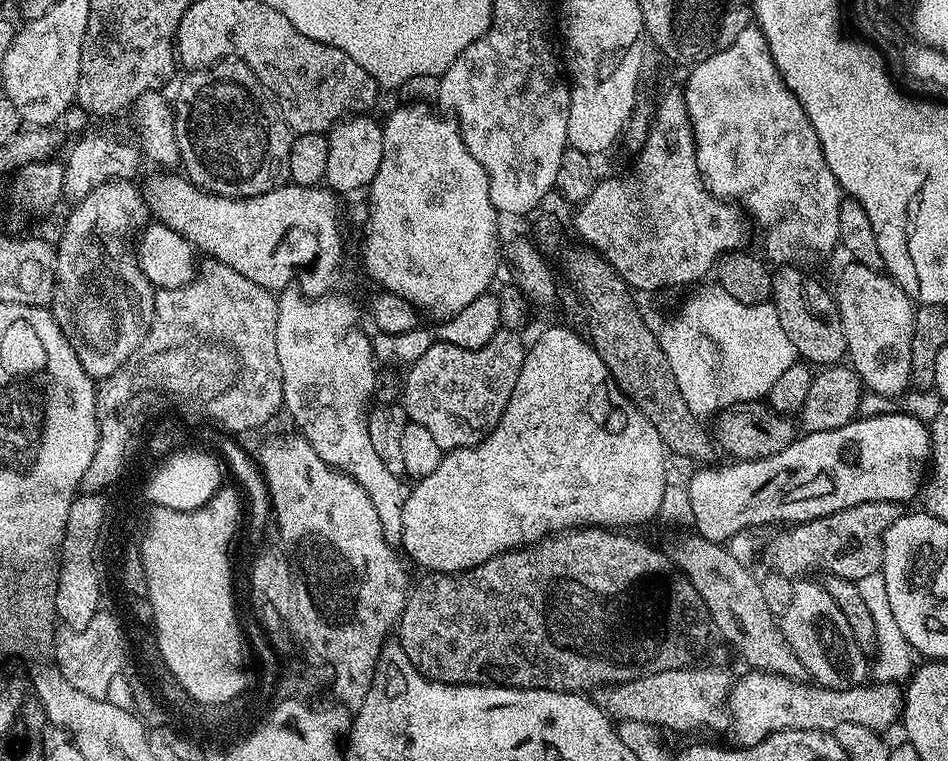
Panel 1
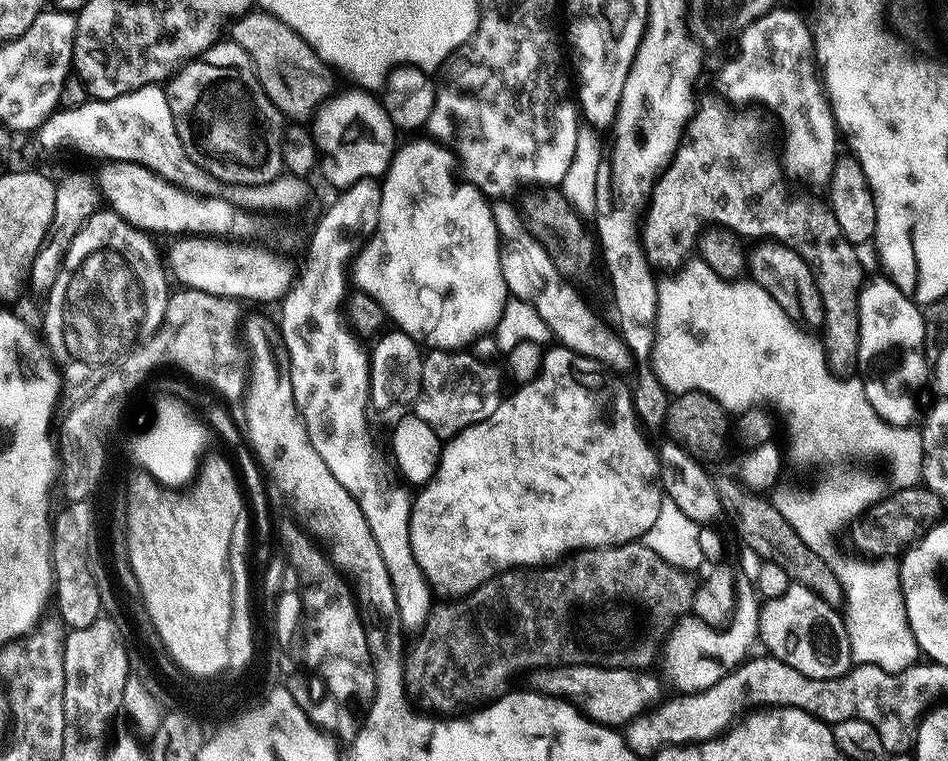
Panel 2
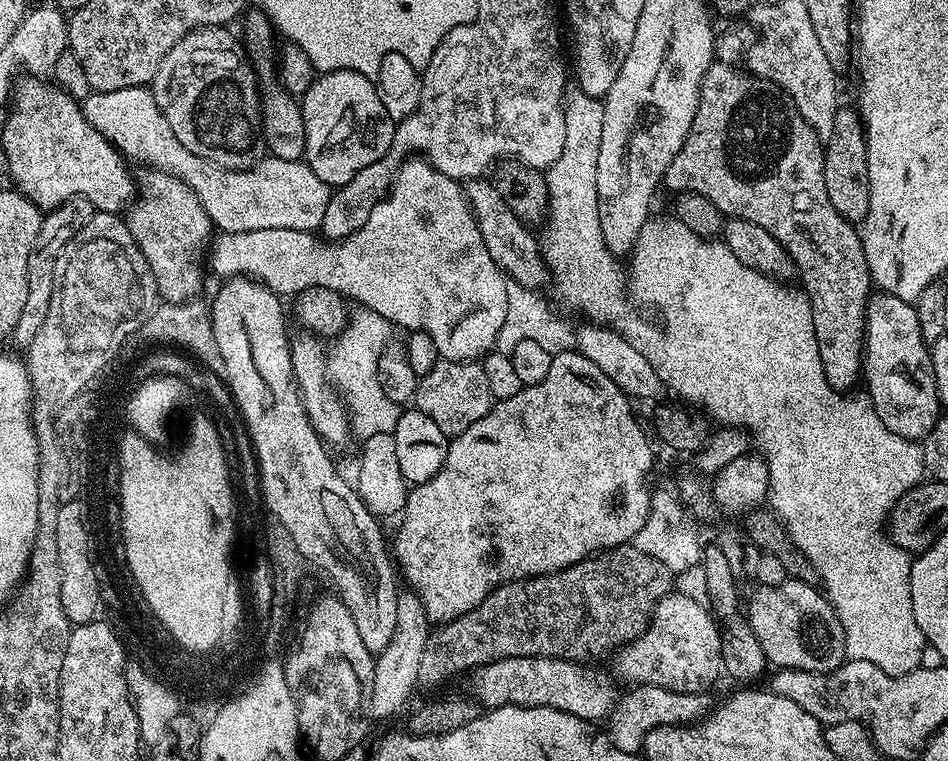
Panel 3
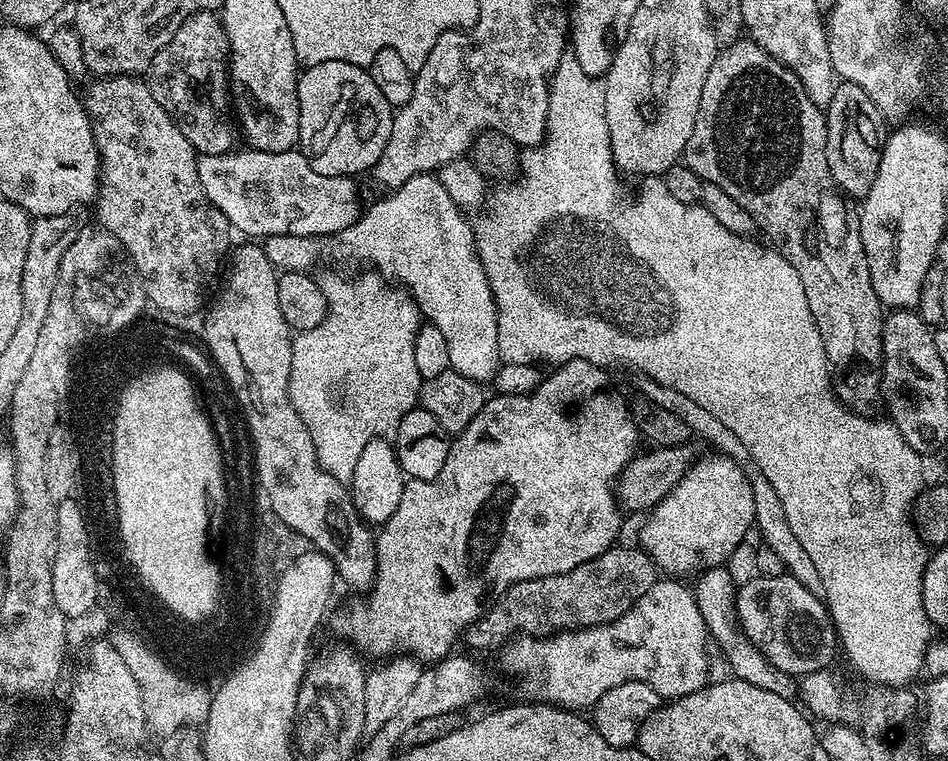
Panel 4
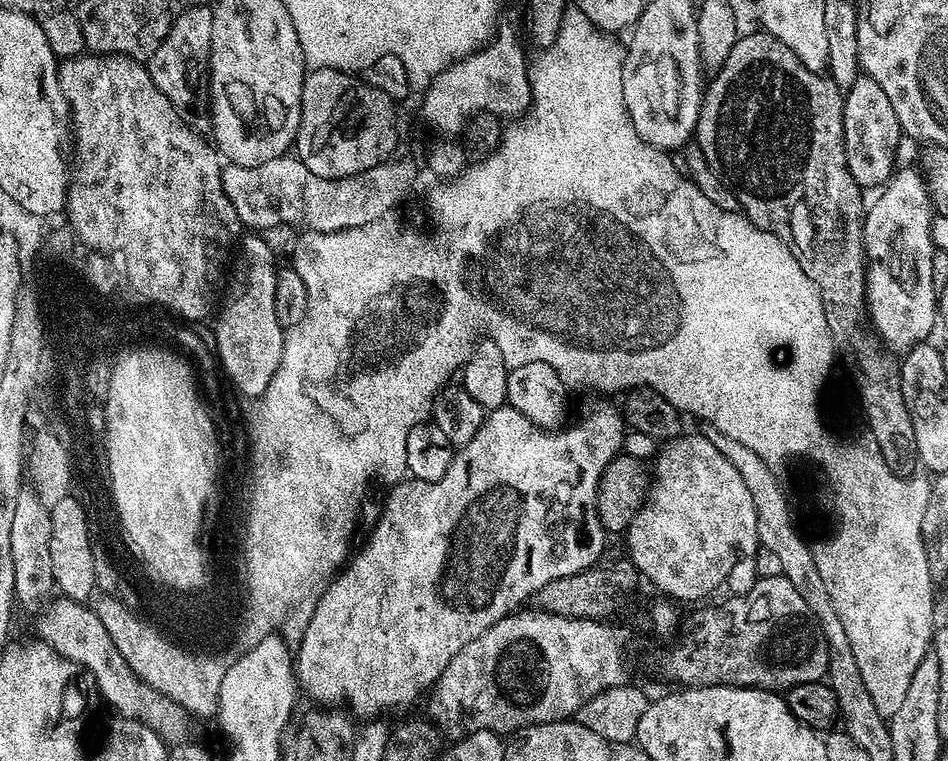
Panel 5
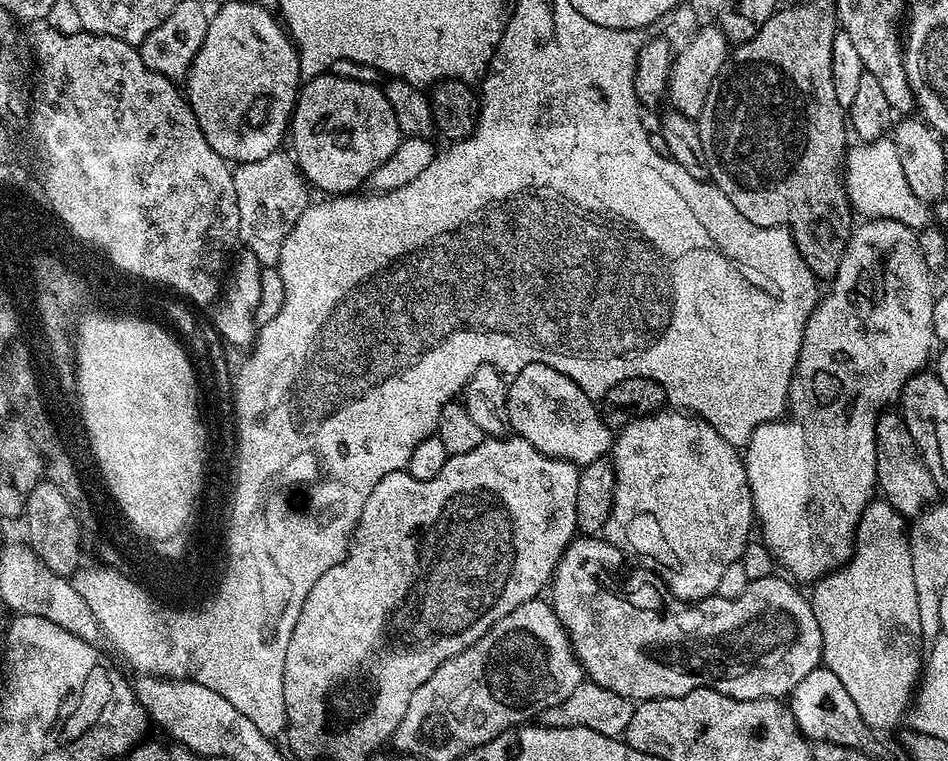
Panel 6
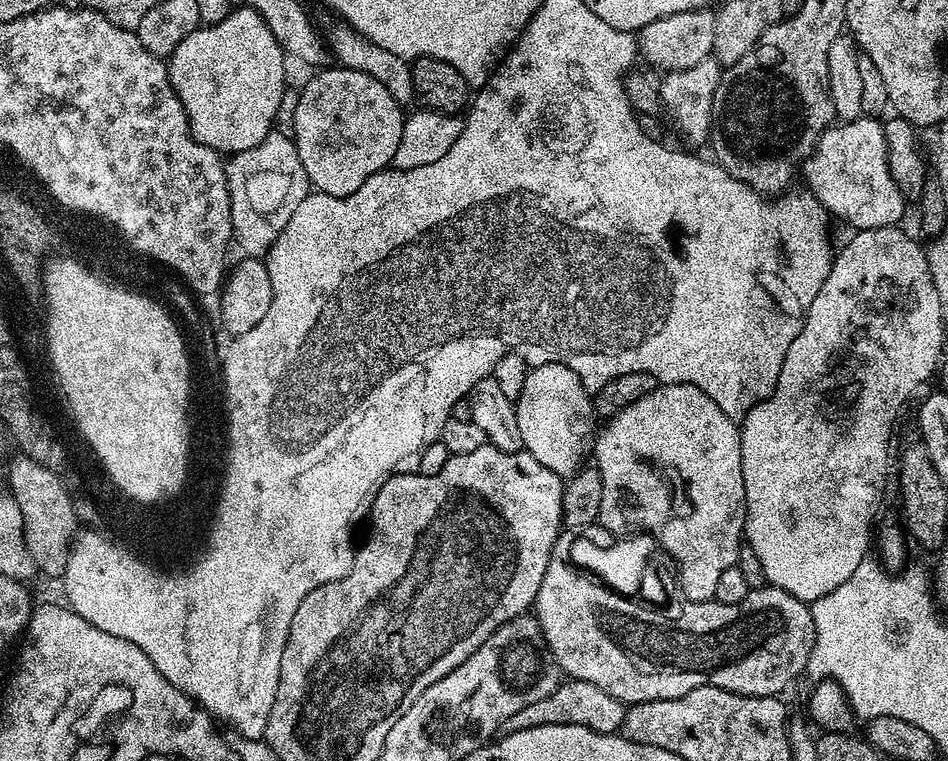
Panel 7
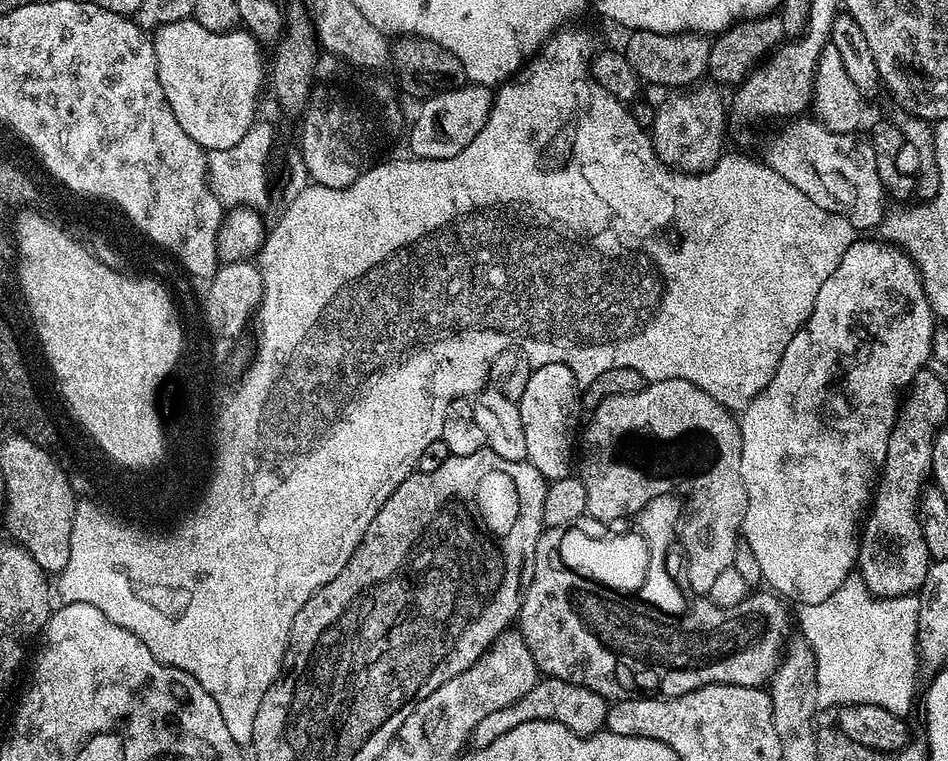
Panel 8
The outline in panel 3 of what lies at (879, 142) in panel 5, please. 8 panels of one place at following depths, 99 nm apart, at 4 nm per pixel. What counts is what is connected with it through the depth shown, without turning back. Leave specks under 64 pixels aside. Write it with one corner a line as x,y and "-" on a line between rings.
837,107
834,114
832,132
826,137
824,150
824,177
826,194
842,218
851,224
859,225
868,216
870,206
870,166
868,165
868,138
864,130
864,121
855,107

